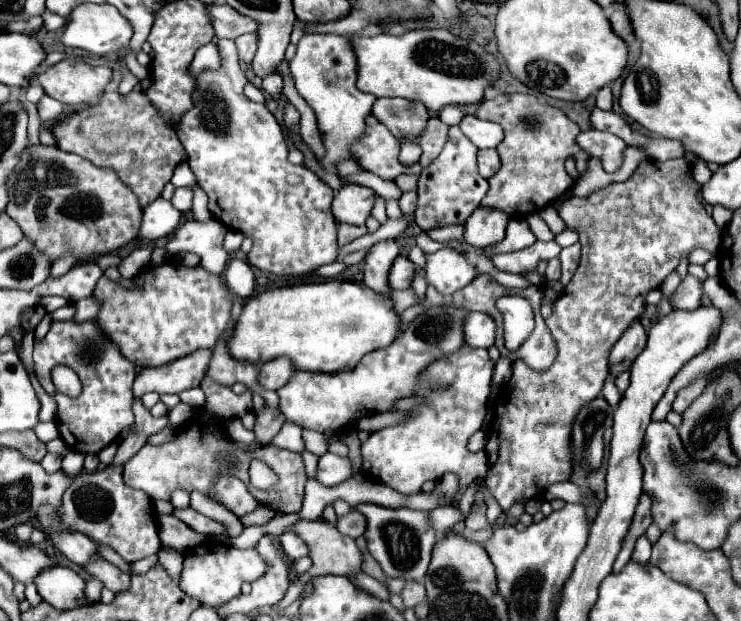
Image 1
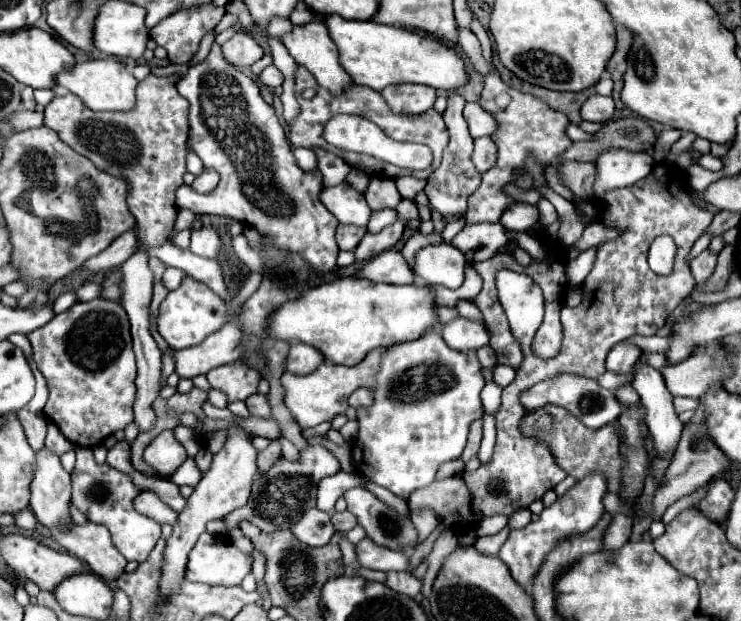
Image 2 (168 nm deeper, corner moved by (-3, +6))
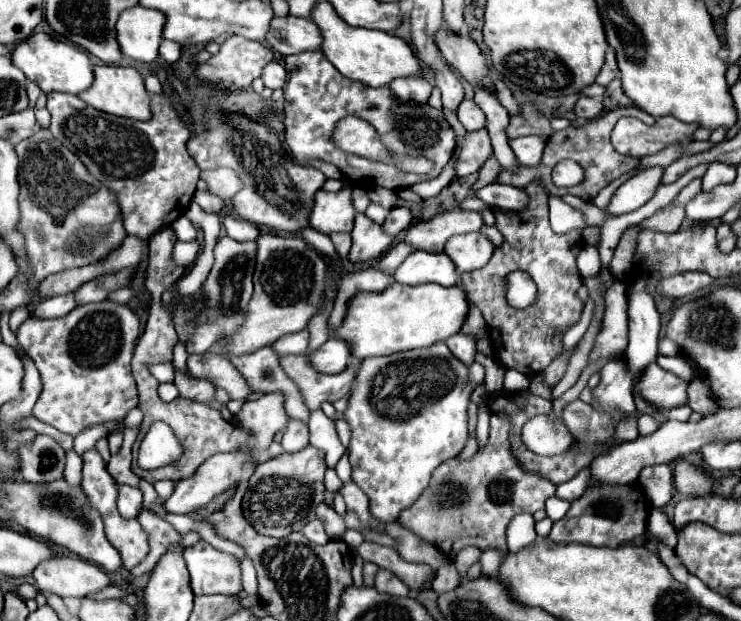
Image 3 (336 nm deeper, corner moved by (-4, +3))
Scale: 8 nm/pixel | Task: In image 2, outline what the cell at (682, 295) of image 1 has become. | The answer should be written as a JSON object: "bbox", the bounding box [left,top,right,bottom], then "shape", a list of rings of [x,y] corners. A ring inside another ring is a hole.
{"bbox":[691,250,717,284],"shape":[[[705,250],[705,252],[701,252],[697,258],[693,258],[693,262],[691,262],[691,272],[693,272],[693,276],[695,276],[695,282],[697,282],[697,284],[705,282],[705,280],[713,274],[715,264],[717,264],[717,254],[713,254],[713,252],[709,252],[709,250]]]}

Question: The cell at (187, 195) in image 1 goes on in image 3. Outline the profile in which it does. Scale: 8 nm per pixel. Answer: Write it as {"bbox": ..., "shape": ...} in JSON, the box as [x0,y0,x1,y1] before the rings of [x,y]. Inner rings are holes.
{"bbox":[200,169,240,201],"shape":[[[206,169],[200,173],[200,179],[206,181],[208,193],[220,197],[222,201],[230,201],[232,195],[240,189],[240,179],[230,169]]]}

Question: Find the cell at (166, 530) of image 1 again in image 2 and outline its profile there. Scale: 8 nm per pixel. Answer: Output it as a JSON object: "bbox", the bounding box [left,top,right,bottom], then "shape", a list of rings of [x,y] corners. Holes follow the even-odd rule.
{"bbox":[135,492,177,524],"shape":[[[141,492],[139,498],[135,498],[135,510],[141,514],[161,522],[161,524],[175,524],[177,512],[173,512],[169,506],[165,506],[153,492]]]}

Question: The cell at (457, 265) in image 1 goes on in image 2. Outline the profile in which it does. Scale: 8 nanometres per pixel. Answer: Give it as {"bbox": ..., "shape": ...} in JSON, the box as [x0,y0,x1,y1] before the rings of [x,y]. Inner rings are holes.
{"bbox":[413,242,465,288],"shape":[[[443,242],[437,246],[425,246],[415,254],[413,274],[423,284],[441,284],[447,288],[459,288],[463,284],[465,256],[455,246]]]}

